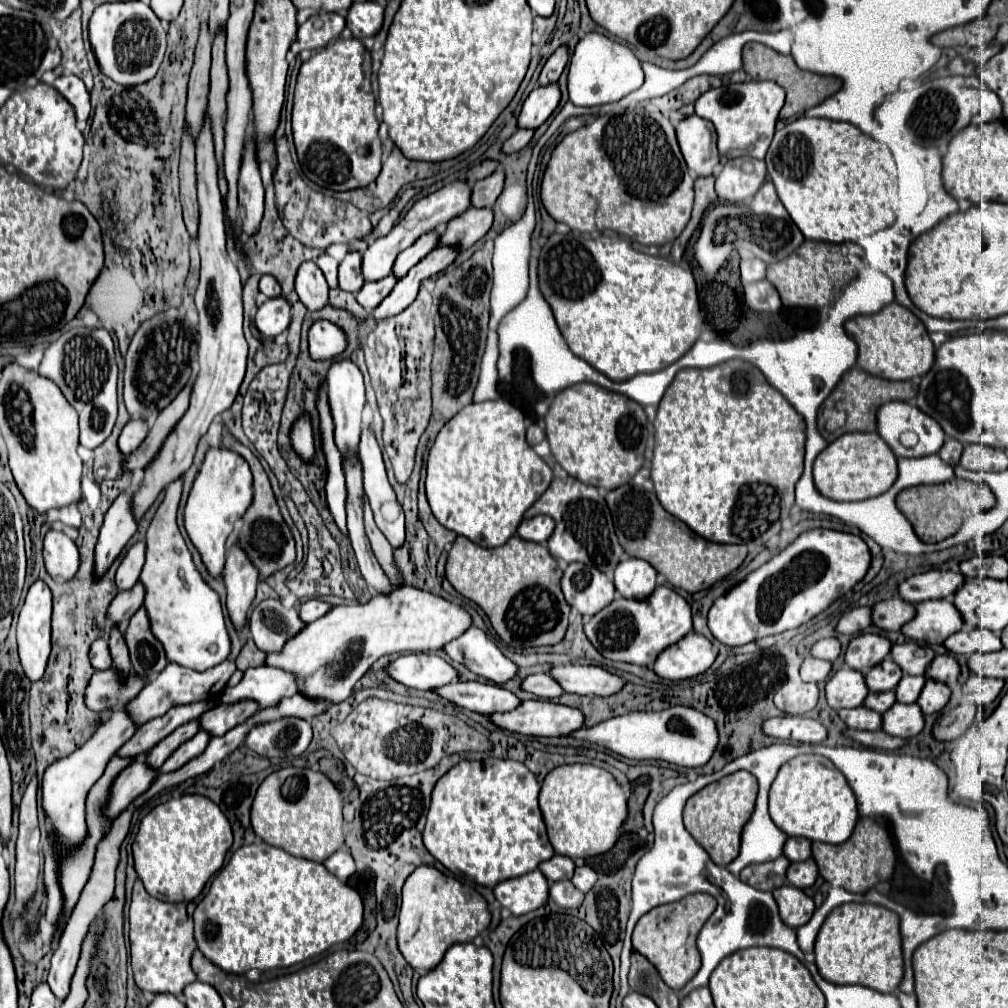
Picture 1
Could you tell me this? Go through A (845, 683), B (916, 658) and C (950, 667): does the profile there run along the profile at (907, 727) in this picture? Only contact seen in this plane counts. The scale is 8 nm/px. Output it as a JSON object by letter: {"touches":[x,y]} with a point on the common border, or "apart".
{"A":"apart","B":"apart","C":"apart"}

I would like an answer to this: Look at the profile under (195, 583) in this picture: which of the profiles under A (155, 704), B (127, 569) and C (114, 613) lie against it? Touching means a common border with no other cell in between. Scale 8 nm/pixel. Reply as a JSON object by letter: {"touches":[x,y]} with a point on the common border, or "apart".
{"A":{"touches":[193,668]},"B":{"touches":[144,561]},"C":{"touches":[144,591]}}

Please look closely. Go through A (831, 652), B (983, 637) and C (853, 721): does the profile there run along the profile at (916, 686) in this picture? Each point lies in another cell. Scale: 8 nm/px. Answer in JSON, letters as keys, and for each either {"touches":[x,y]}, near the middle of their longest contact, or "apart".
{"A":"apart","B":"apart","C":"apart"}

